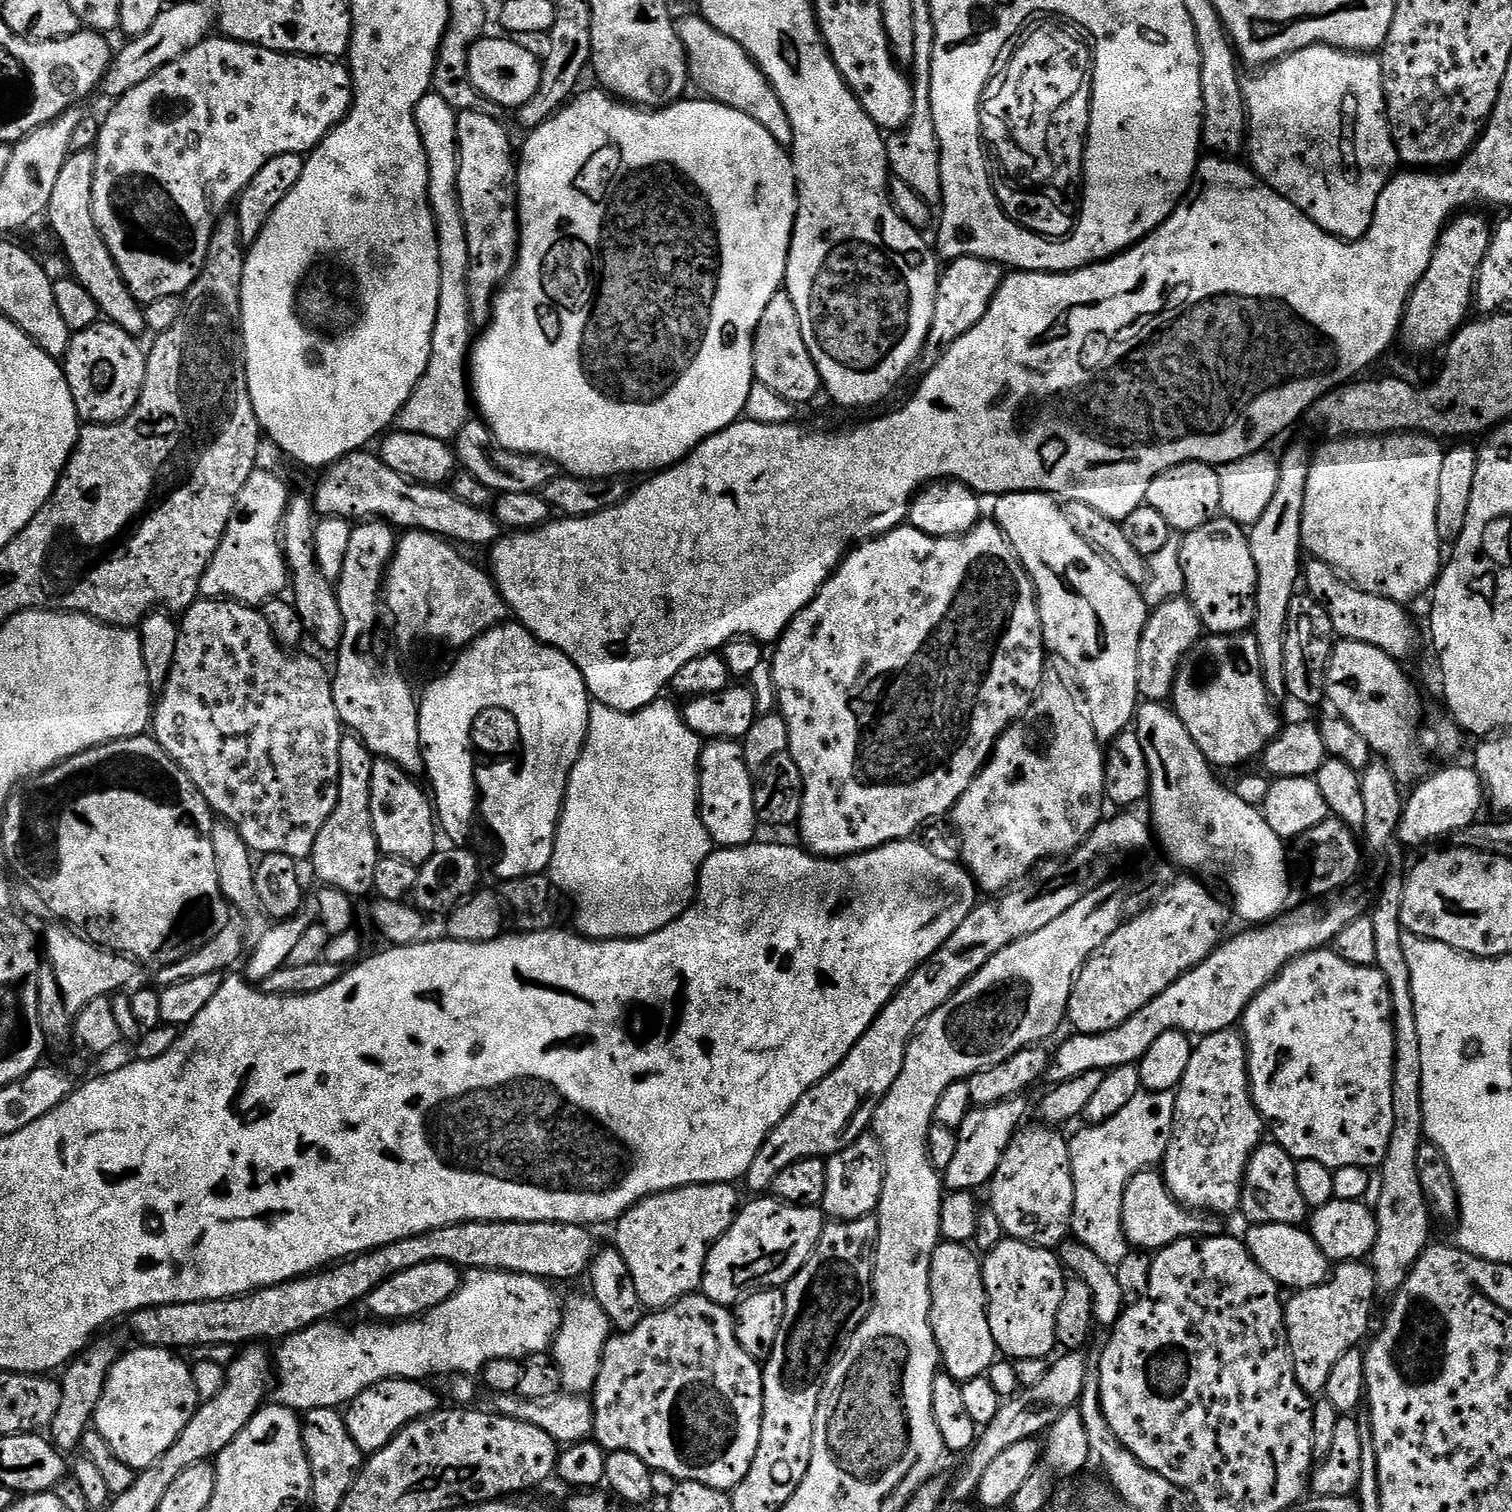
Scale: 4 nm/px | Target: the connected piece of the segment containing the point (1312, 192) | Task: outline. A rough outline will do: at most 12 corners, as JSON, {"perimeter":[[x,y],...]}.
{"perimeter":[[1315,44],[1243,81],[1246,156],[1357,240],[1398,168],[1375,55]]}

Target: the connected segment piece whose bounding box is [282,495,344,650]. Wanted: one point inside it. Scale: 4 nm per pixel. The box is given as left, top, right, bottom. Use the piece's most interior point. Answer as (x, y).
(316, 601)

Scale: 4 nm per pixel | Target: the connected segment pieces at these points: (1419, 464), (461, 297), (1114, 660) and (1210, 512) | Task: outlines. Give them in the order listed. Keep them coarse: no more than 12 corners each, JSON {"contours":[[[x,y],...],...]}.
{"contours":[[[1336,438],[1303,551],[1408,600],[1442,571],[1443,447]],[[416,107],[438,238],[430,362],[396,415],[451,441],[470,418],[470,246],[456,117]],[[1005,492],[996,525],[1036,587],[1044,647],[1094,734],[1129,731],[1145,593],[1057,497]],[[1211,464],[1167,468],[1146,490],[1173,533],[1206,526],[1222,512]]]}

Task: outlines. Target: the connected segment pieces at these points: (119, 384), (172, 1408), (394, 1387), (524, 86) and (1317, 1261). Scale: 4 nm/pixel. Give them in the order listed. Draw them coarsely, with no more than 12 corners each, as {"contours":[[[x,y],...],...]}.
{"contours":[[[117,324],[73,335],[62,367],[76,415],[117,424],[148,365]],[[171,1348],[125,1351],[94,1428],[131,1468],[174,1446],[201,1403]],[[383,1380],[344,1412],[361,1452],[441,1407],[420,1380]],[[515,39],[477,40],[468,76],[485,101],[518,109],[541,61]],[[1253,1224],[1248,1253],[1281,1289],[1323,1284],[1311,1231]]]}

